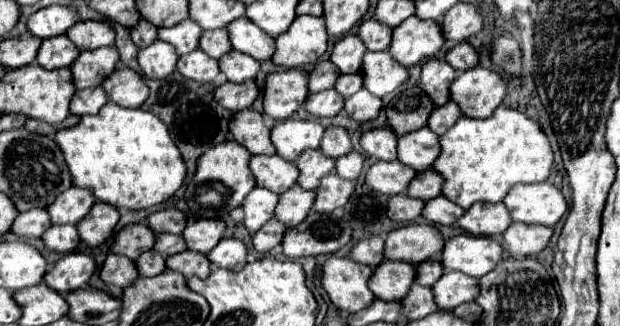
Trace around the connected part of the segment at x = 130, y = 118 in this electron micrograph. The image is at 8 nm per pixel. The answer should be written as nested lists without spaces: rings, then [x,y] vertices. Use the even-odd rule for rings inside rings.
[[[110,101],[100,109],[100,113],[86,115],[80,119],[78,125],[58,131],[56,143],[60,145],[60,149],[64,153],[64,159],[70,167],[74,185],[92,189],[98,201],[110,203],[118,209],[154,207],[154,205],[166,201],[168,197],[172,197],[186,179],[186,163],[184,163],[178,147],[170,139],[170,131],[166,131],[166,125],[150,111],[124,109]]]

